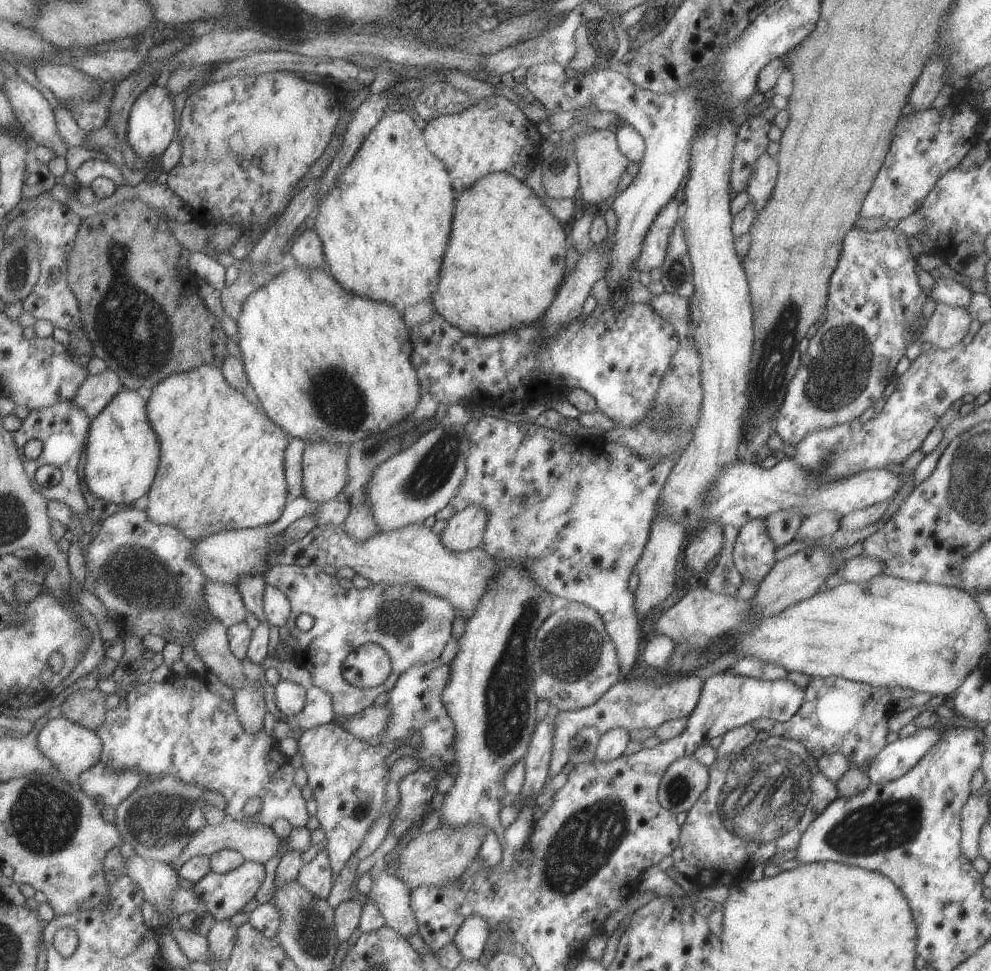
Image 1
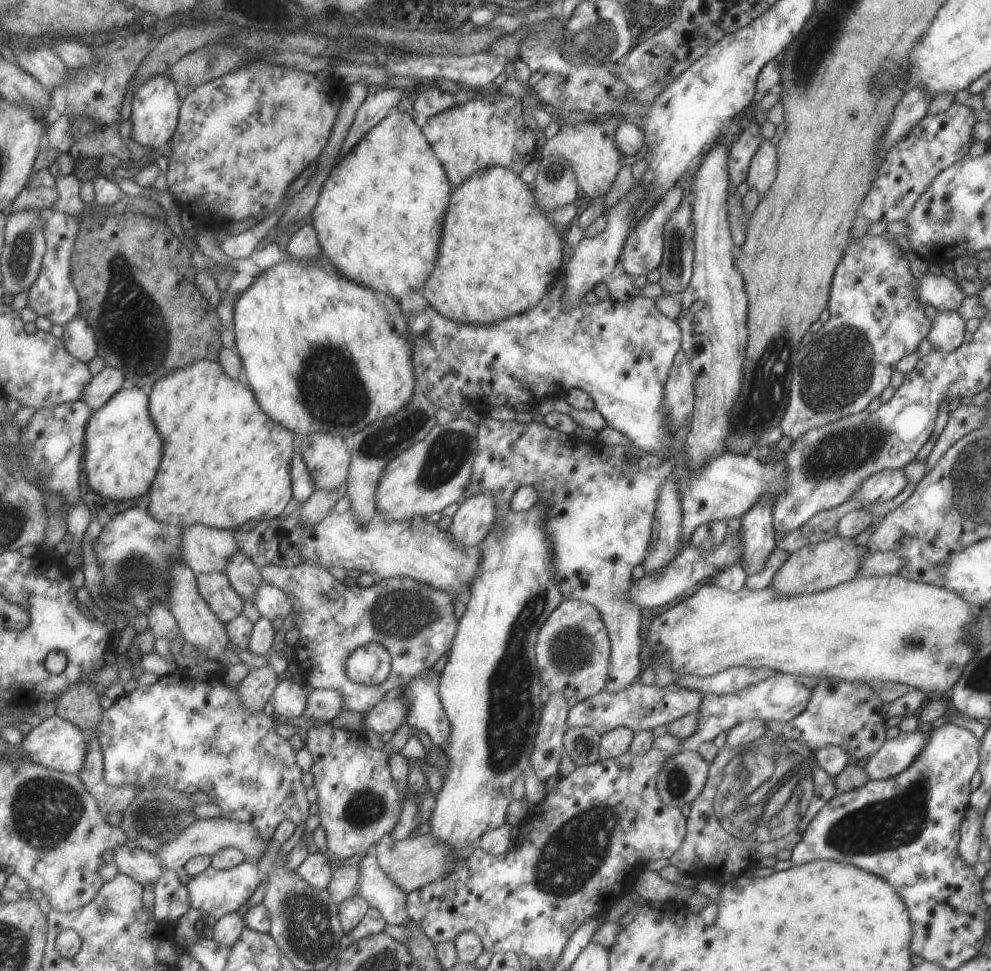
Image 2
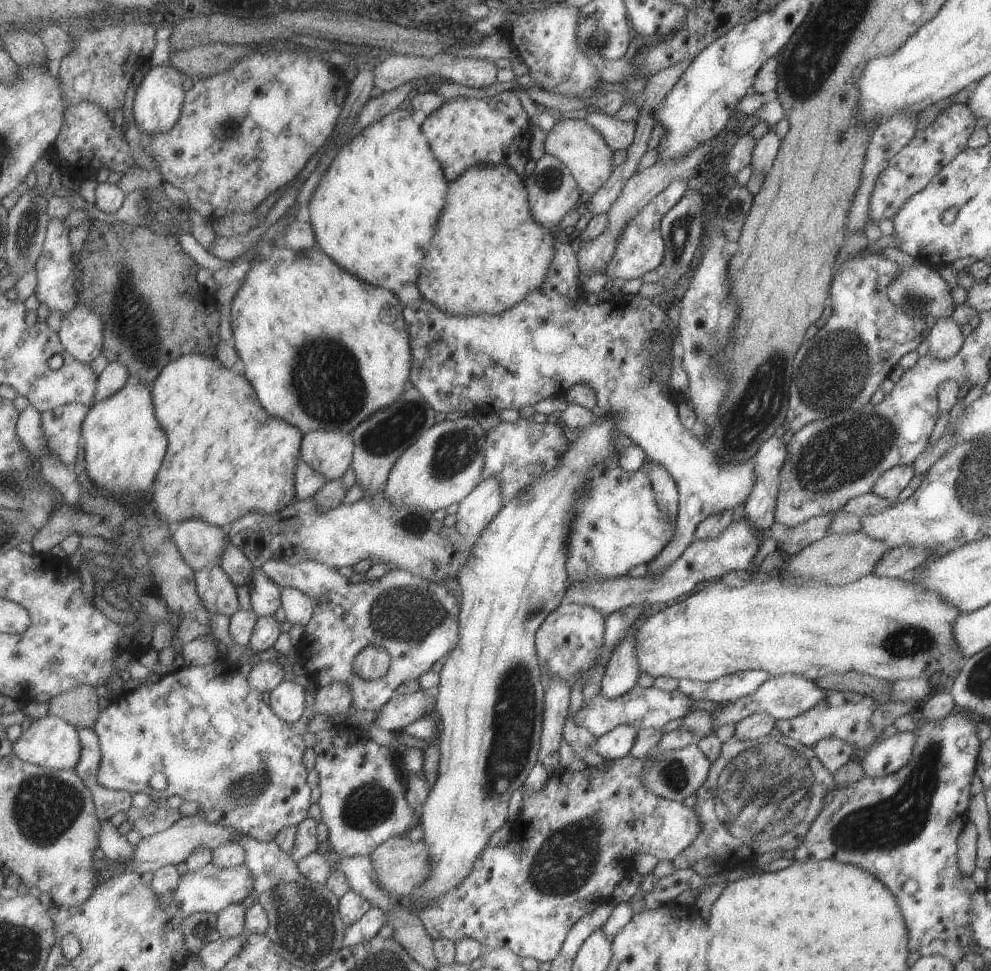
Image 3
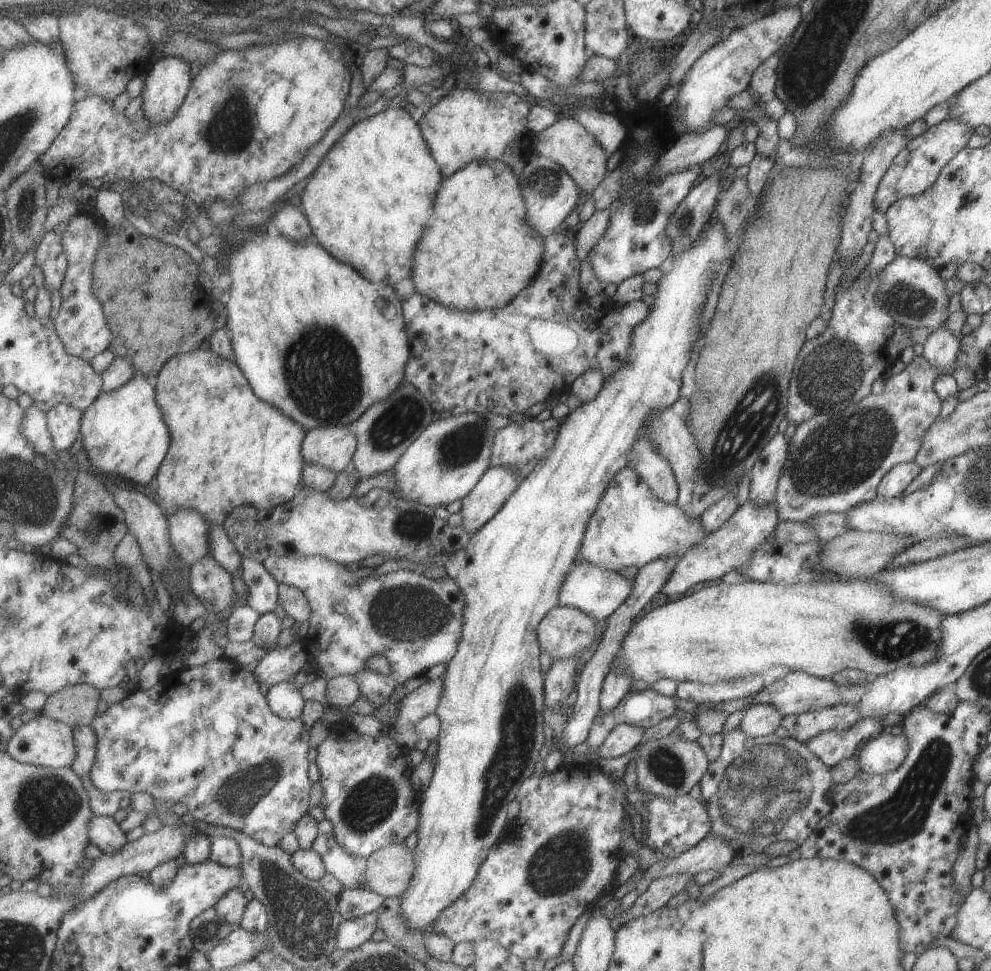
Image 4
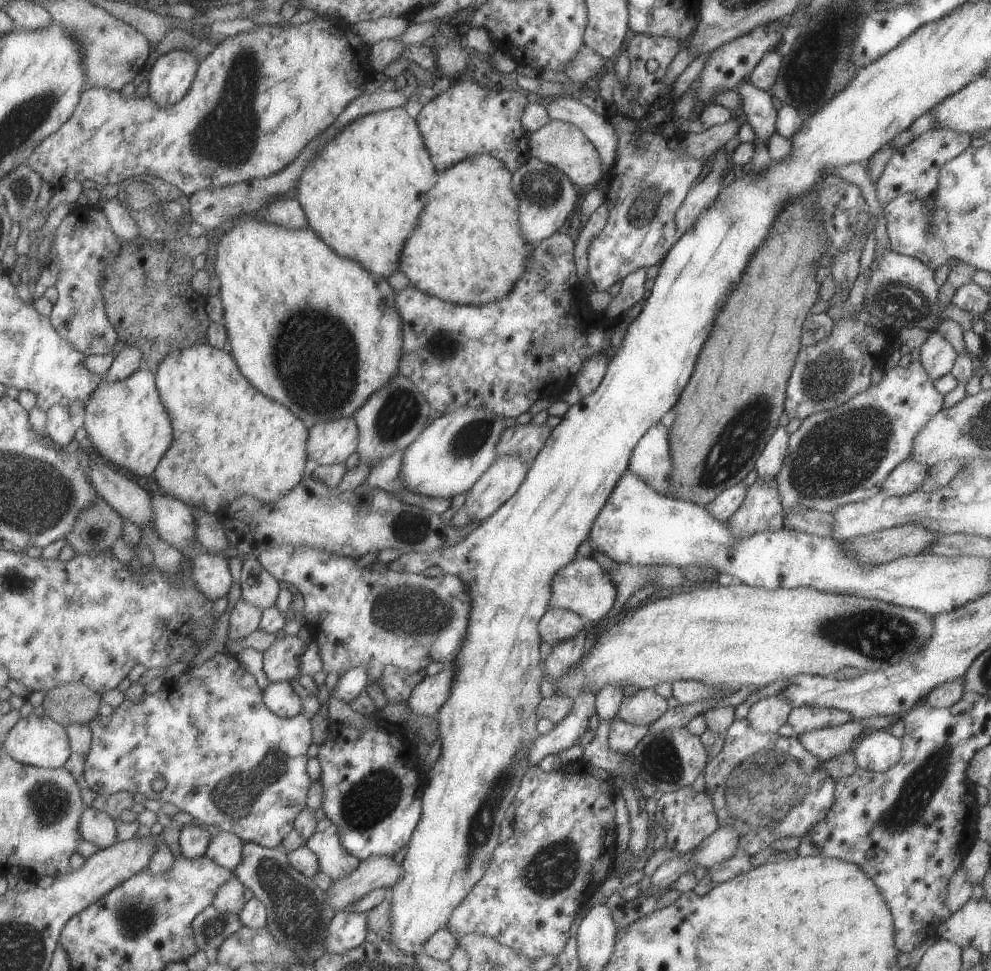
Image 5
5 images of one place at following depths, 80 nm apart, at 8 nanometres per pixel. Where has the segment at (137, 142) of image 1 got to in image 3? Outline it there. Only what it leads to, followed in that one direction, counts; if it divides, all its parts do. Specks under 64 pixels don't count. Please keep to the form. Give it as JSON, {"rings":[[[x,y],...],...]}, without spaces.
{"rings":[[[168,62],[166,65],[155,66],[149,69],[142,83],[137,88],[134,100],[133,116],[142,137],[163,134],[169,132],[177,125],[182,116],[182,109],[186,100],[185,88],[182,82],[185,72],[177,70]]]}

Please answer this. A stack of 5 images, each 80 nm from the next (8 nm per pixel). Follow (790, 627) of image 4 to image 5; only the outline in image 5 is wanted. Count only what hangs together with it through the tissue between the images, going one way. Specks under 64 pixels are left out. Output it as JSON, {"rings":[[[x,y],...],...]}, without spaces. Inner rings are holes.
{"rings":[[[714,581],[708,588],[701,590],[693,587],[689,593],[674,594],[669,597],[657,600],[656,602],[647,602],[646,606],[639,606],[633,610],[625,611],[620,614],[613,626],[609,626],[596,643],[589,638],[586,644],[585,654],[581,656],[578,663],[570,672],[563,675],[557,681],[554,681],[553,692],[555,694],[565,694],[573,700],[575,695],[581,689],[589,689],[597,694],[604,684],[620,684],[621,686],[638,686],[640,689],[653,689],[659,682],[673,681],[699,681],[706,685],[727,685],[737,690],[740,686],[749,686],[753,684],[757,688],[767,685],[775,680],[784,680],[796,674],[819,675],[820,677],[831,677],[833,673],[843,667],[853,667],[861,672],[878,671],[886,666],[905,660],[909,655],[914,655],[930,639],[934,631],[934,618],[930,614],[915,610],[914,608],[902,607],[890,602],[878,601],[872,598],[865,598],[861,595],[843,594],[840,592],[825,592],[811,587],[777,587],[768,589],[765,587],[750,587],[745,583],[733,581],[727,586],[723,586]],[[596,643],[596,644],[595,644]],[[590,644],[595,645],[593,650],[587,648]]]}

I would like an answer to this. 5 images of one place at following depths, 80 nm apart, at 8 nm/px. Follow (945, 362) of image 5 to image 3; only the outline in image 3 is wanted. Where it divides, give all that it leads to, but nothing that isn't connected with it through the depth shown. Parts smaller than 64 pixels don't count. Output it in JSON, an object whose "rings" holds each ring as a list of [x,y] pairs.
{"rings":[[[951,317],[937,318],[931,322],[932,327],[926,335],[927,354],[937,360],[949,360],[959,351],[963,343],[960,326]]]}

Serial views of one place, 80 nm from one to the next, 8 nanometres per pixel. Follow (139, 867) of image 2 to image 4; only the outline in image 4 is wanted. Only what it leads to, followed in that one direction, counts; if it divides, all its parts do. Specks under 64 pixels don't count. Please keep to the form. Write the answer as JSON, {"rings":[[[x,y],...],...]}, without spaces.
{"rings":[[[96,816],[90,822],[90,837],[103,852],[103,854],[114,855],[122,851],[129,842],[122,824],[117,824],[111,816]]]}

